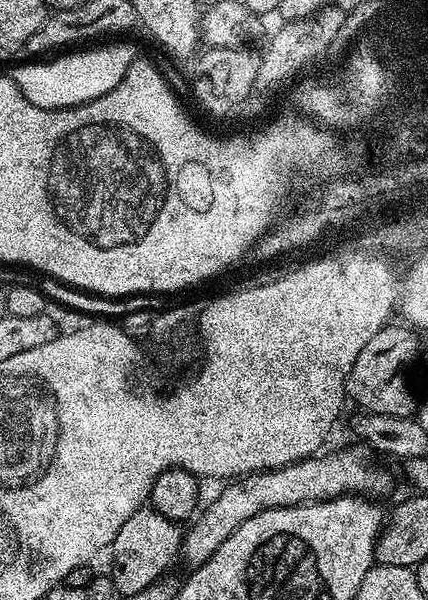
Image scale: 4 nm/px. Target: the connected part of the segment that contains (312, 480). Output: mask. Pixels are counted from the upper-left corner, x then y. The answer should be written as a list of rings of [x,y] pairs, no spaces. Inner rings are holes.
[[[361,444],[355,445],[357,446],[349,446],[346,450],[337,450],[334,454],[321,452],[277,470],[258,470],[256,474],[247,474],[222,485],[225,487],[218,492],[217,499],[192,519],[194,522],[190,530],[184,531],[180,557],[186,558],[190,567],[203,565],[217,551],[219,544],[223,544],[223,540],[227,540],[227,536],[239,528],[239,524],[251,520],[251,516],[264,510],[298,506],[303,502],[325,502],[329,498],[340,498],[342,494],[377,496],[373,494],[387,493],[389,474],[383,467],[377,466],[374,451]]]

